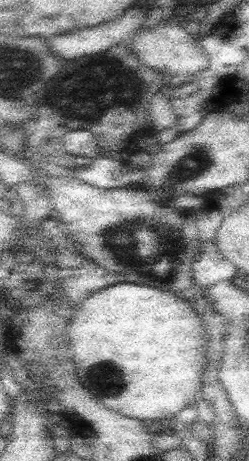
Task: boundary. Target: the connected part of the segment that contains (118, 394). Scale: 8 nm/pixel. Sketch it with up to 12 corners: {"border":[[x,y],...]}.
{"border":[[122,282],[67,342],[102,404],[146,421],[201,394],[208,336],[185,298]]}

